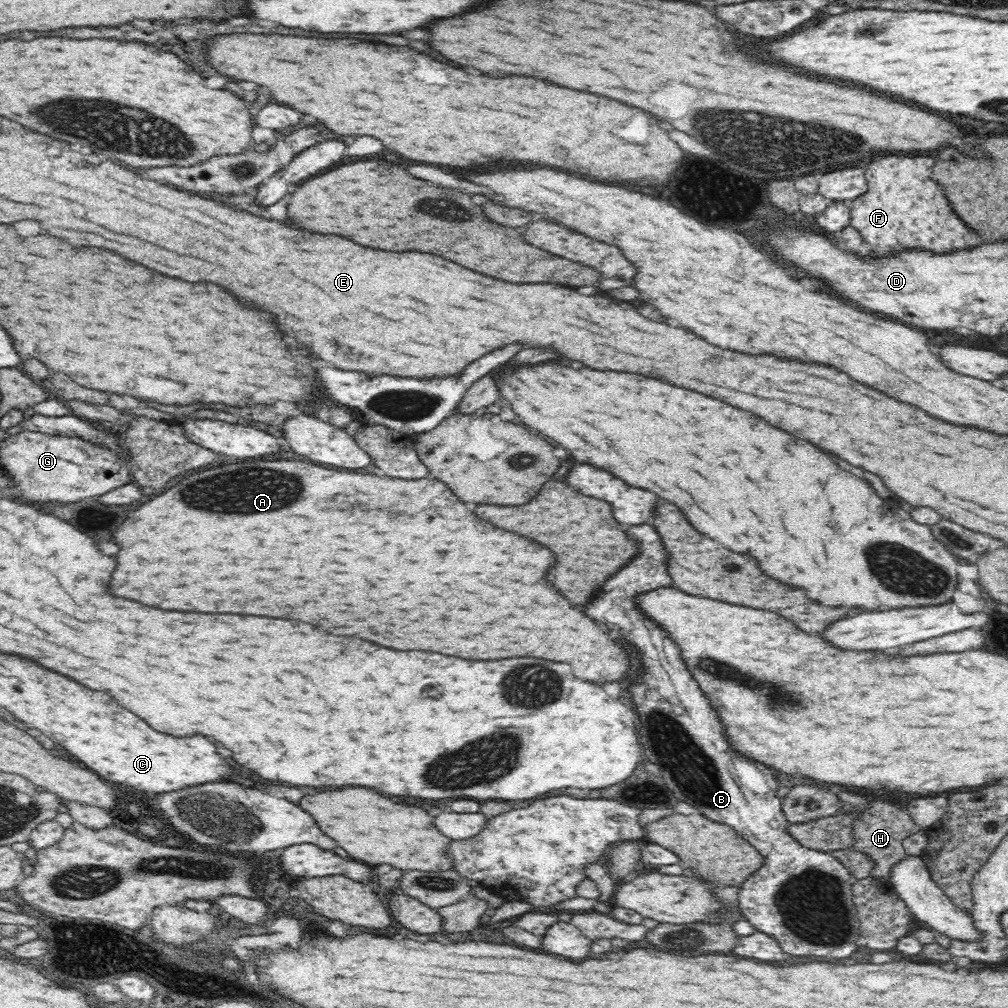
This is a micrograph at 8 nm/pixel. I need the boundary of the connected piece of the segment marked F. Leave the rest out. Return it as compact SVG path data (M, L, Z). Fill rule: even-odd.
M874 156L866 166L870 188L848 204L851 224L870 242L876 256L904 248L950 252L982 244L982 238L954 214L942 186L930 178L932 166L930 156Z

